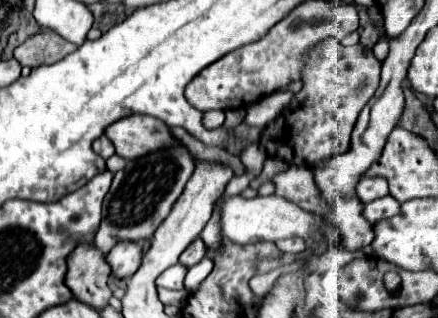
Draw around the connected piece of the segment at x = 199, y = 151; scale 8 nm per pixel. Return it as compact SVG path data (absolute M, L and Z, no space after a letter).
M172 127L170 130L173 136L179 139L196 159L221 160L221 162L229 164L236 175L242 175L245 172L245 166L240 161L239 156L232 155L222 148L203 144L184 128Z

